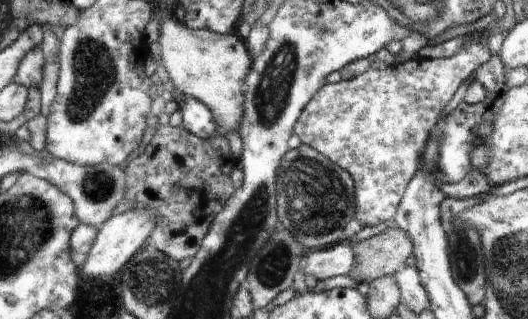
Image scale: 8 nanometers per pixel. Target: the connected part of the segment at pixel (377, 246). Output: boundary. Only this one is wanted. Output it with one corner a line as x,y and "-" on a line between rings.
388,228
385,232
352,244
355,266
349,276
358,283
393,276
413,254
413,243
400,228

